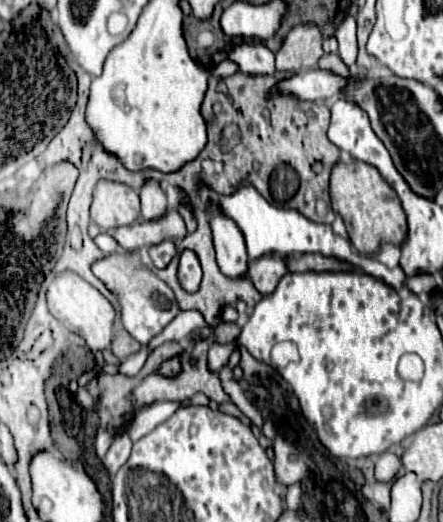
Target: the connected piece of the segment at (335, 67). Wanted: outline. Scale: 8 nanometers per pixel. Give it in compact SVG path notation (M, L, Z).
M325 55L321 61L319 61L319 67L323 69L323 71L331 71L331 73L339 73L339 77L347 77L347 73L349 73L349 69L345 67L345 63L341 61L341 57L337 57L337 55Z

